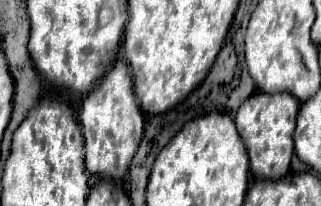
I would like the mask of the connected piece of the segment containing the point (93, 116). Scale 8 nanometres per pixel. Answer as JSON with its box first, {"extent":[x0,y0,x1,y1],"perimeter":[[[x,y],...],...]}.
{"extent":[79,59,143,181],"perimeter":[[[115,59],[109,71],[97,81],[97,85],[83,99],[79,115],[85,137],[85,165],[91,173],[105,175],[113,181],[121,181],[127,175],[129,163],[143,137],[143,113],[133,93],[129,69],[123,61]]]}

